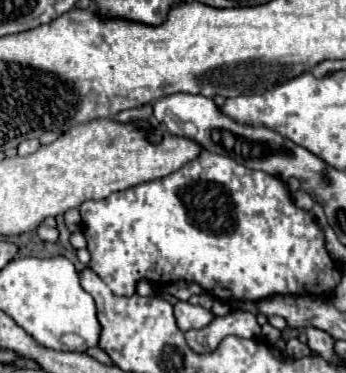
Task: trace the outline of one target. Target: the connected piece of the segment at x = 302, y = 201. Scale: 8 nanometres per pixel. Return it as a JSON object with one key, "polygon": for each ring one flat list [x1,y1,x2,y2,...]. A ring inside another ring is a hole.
{"polygon":[[297,190,297,192,293,192,293,200,295,200,295,204,299,206,299,208,303,208,303,210,311,210,313,208,313,198,305,192,305,190]]}

